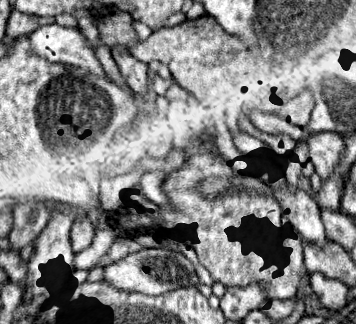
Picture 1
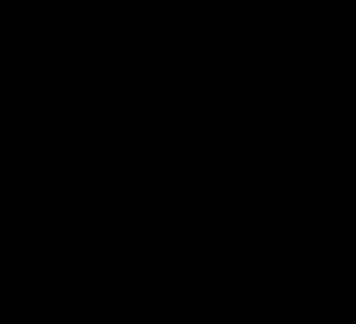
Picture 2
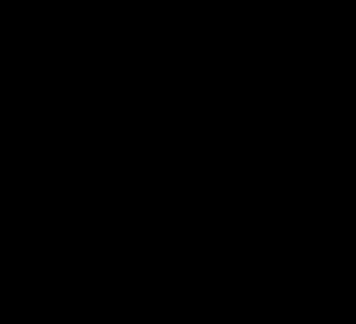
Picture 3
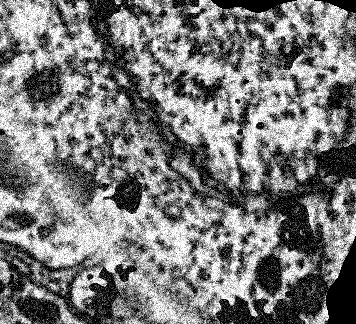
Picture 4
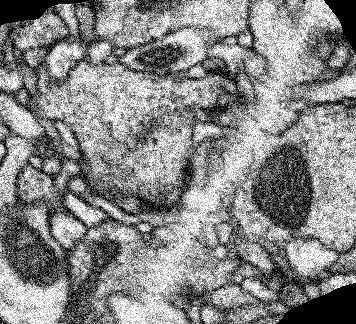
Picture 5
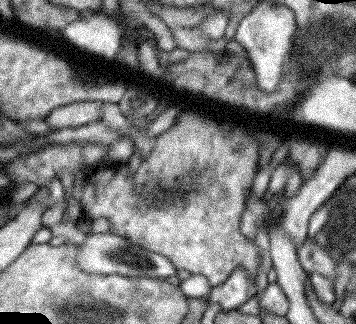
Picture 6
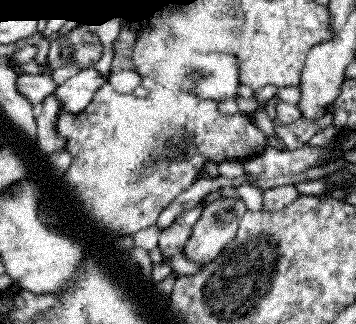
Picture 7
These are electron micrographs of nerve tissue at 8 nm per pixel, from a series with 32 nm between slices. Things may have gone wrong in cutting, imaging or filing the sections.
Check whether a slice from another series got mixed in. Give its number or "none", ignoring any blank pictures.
4

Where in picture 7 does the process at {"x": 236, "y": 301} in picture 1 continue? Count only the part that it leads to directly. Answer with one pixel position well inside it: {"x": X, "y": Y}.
{"x": 73, "y": 93}

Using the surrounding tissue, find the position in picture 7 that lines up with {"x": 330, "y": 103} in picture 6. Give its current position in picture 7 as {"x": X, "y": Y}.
{"x": 44, "y": 259}

